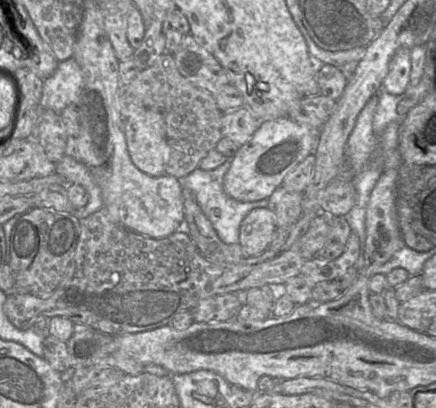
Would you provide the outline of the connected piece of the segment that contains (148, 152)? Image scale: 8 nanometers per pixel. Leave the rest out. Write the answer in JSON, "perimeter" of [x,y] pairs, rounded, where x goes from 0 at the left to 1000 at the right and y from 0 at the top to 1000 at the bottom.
{"perimeter":[[[339,265],[312,267],[287,297],[287,331],[305,402],[346,434],[378,429],[388,358],[372,279]]]}

